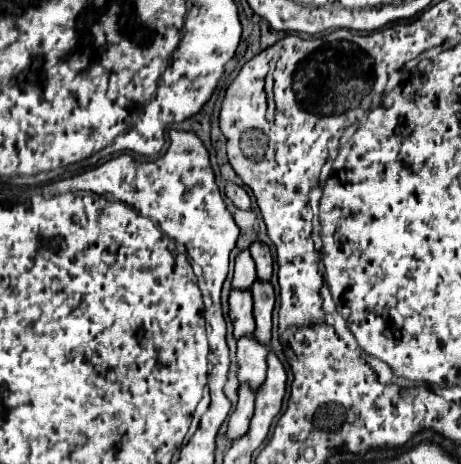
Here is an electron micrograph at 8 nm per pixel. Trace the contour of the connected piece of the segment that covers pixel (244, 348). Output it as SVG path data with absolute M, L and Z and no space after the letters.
M242 336L238 340L238 378L240 382L250 382L254 390L258 390L258 386L264 382L266 376L266 358L268 352L272 352L270 344L260 344L256 340L256 336Z

